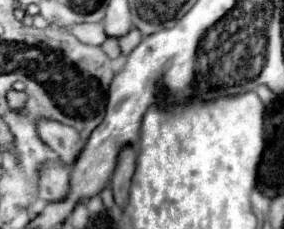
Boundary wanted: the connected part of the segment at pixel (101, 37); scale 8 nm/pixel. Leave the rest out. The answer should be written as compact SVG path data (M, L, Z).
M77 24L69 28L71 34L75 34L85 44L103 44L107 40L105 28L101 24Z

